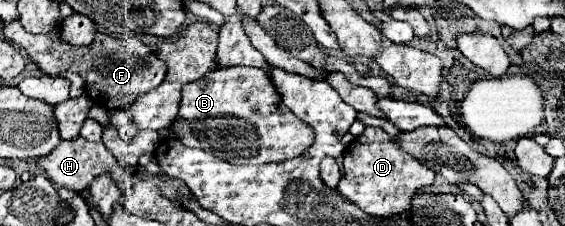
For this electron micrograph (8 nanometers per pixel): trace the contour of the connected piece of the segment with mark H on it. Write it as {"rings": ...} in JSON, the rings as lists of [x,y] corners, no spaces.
{"rings":[[[78,137],[78,139],[74,139],[74,141],[62,141],[48,157],[36,159],[36,163],[46,171],[48,179],[54,181],[56,187],[68,187],[68,189],[74,189],[76,193],[82,191],[82,189],[88,189],[90,183],[92,183],[98,175],[102,175],[102,173],[106,173],[106,171],[110,171],[116,181],[120,181],[120,177],[124,175],[124,169],[118,165],[116,157],[114,157],[110,151],[106,151],[104,143],[84,141],[82,137]]]}

